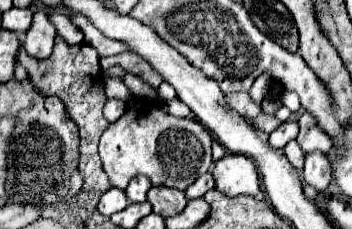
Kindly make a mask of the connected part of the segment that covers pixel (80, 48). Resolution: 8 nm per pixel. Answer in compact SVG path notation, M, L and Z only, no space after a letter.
M61 37L55 39L55 49L49 59L33 59L25 53L21 47L17 53L17 61L29 71L29 79L43 95L57 95L65 107L71 119L79 125L81 135L81 173L85 177L85 191L107 191L111 189L111 183L101 167L101 159L97 153L97 143L101 133L109 127L109 121L103 117L103 105L107 101L105 91L101 89L101 67L99 67L99 55L89 47L87 43L79 45L67 45Z

